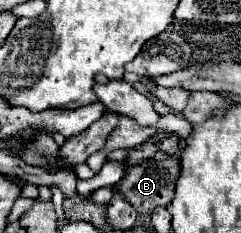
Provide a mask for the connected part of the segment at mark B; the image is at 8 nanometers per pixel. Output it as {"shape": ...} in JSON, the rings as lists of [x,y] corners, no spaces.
{"shape":[[[156,154],[148,166],[132,166],[132,170],[126,168],[118,190],[138,214],[152,214],[154,208],[168,206],[172,202],[178,174],[180,160],[176,156]]]}

